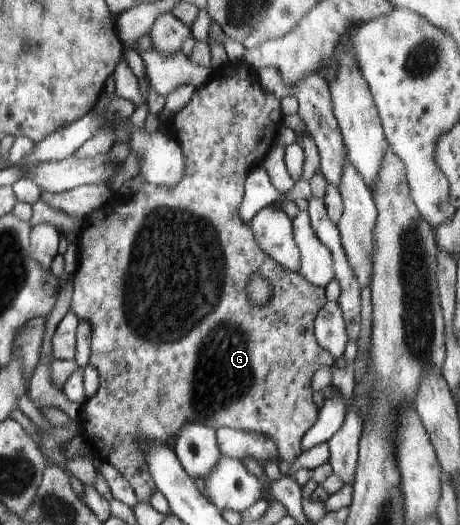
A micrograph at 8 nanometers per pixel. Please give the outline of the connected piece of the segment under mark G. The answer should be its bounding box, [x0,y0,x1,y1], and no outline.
[70,60,334,504]

